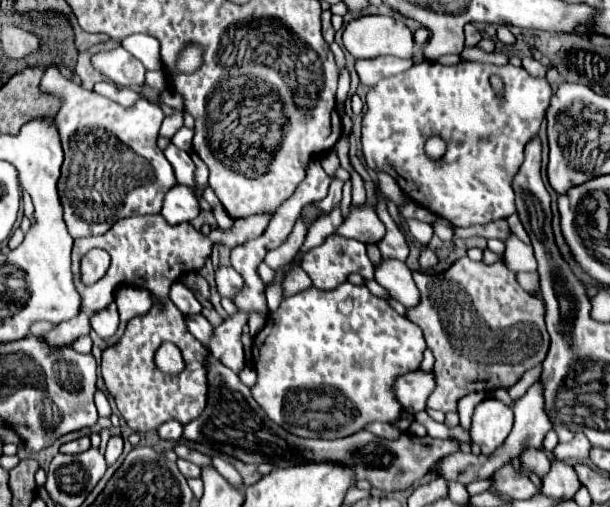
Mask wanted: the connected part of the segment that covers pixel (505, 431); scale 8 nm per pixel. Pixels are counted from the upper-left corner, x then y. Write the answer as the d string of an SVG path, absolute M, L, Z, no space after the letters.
M496 398L482 400L472 414L470 436L480 444L482 454L492 454L512 430L512 408Z

